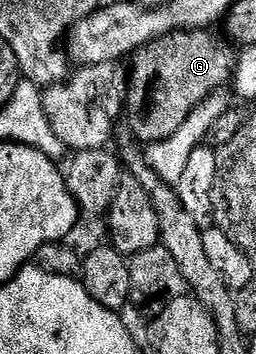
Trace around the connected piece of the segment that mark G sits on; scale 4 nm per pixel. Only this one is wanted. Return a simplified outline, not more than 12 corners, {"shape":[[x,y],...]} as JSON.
{"shape":[[209,29],[133,52],[127,123],[163,141],[237,70]]}

